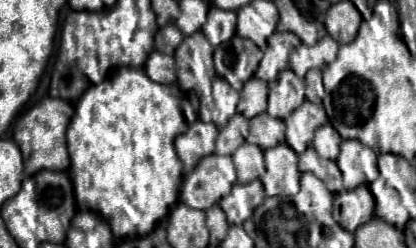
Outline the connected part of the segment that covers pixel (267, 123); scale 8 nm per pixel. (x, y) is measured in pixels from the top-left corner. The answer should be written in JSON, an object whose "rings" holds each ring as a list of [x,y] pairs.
{"rings":[[[261,113],[249,119],[249,143],[255,143],[261,149],[269,149],[285,141],[285,123],[281,119],[273,119],[267,113]]]}

